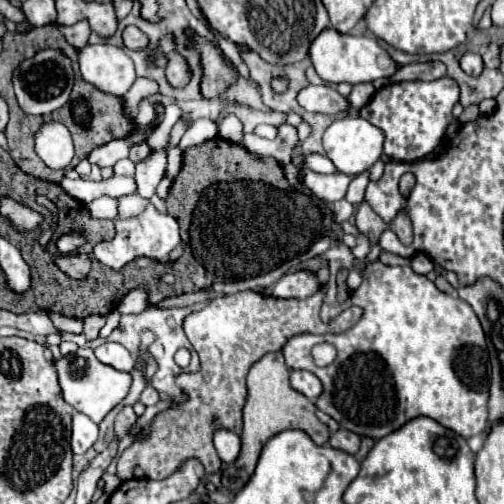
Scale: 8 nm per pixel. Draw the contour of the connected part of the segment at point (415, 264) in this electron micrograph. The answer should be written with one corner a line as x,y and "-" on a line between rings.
415,254
415,256
411,258
411,268
413,268
417,274
427,274
427,272
433,270
433,262
431,262
431,258
425,256
425,254

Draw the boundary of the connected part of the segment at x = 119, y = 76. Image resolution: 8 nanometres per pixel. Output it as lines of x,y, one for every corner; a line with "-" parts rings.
95,44
77,50
79,70
85,82
113,96
123,96
135,82
133,60
111,44

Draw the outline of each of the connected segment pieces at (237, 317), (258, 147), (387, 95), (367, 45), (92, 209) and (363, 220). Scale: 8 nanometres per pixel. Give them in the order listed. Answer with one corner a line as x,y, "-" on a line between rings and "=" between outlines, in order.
327,286
305,300
287,300
263,296
259,292
237,292
213,298
203,310
185,318
185,334
199,354
199,372
179,372
177,386
187,396
183,402
169,406
153,416
147,424
145,438
133,444
119,456
117,476
129,480
131,470
139,466
147,478
167,478
185,458
199,458
207,474
219,470
219,456
213,446
213,434
219,428
233,430
243,422
243,406
247,400
247,372
267,352
277,352
297,334
325,334
325,324
319,318
=
283,124
279,128
279,136
275,140
267,140
266,138
253,136
253,134
245,134
243,144
247,146
247,150
257,152
257,155
271,156
273,160
277,160
283,167
285,176
291,186
296,190
301,189
302,184
298,180
299,170
291,162
291,152
299,144
295,126
=
439,78
431,82
399,82
383,86
361,108
361,118
369,120
385,134
383,152
391,160
415,162
431,154
443,140
447,126
453,122
453,106
459,102
459,86
453,78
=
325,28
309,48
309,62
315,68
315,72
329,84
349,82
349,84
361,84
361,82
373,82
377,78
389,78
395,74
397,64
387,54
385,48
379,46
379,42
371,36
353,36
353,34
341,34
335,28
=
109,196
95,198
93,202
85,204
85,208
91,214
91,218
107,218
107,220
117,218
117,202
113,198
109,198
=
367,202
359,204
355,218
357,218
357,228
359,228
359,232
365,234
365,236
371,240
371,244
373,244
369,256
367,256
365,260
359,260
359,262
355,264
357,270
361,270
361,266
365,266
365,262
373,262
373,260
379,258
379,252
381,252
381,248
379,248
379,236
381,236
381,232
385,230
385,222
383,222
383,218
381,218
379,214
373,212
373,208
371,208

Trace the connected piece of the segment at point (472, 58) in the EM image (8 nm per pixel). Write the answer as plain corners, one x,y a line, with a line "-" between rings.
465,54
461,58
461,68
469,74
469,76
479,76
483,72
483,62
477,54

